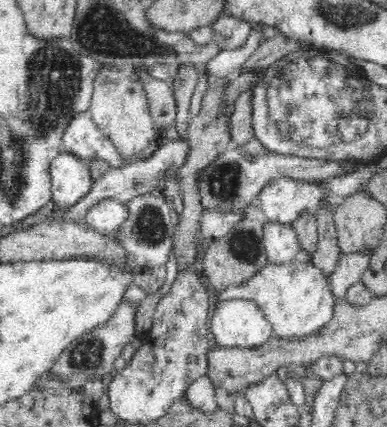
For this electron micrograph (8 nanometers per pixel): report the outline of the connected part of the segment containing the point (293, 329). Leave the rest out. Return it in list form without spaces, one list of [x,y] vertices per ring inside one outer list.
[[[301,257],[285,264],[268,264],[242,286],[239,284],[231,286],[221,292],[213,292],[211,296],[213,307],[226,300],[254,301],[272,326],[273,336],[290,340],[302,340],[306,336],[321,332],[332,320],[336,304],[339,302],[332,291],[329,276],[313,261],[306,261]]]

